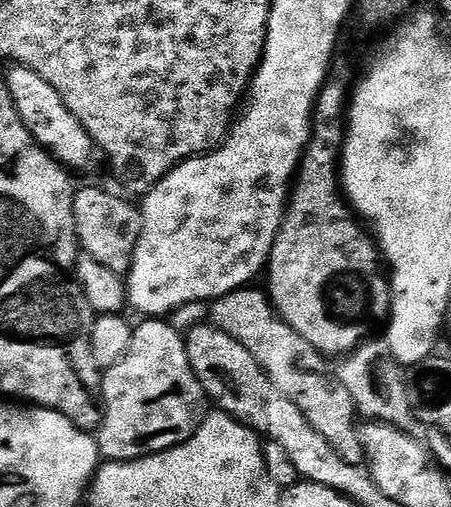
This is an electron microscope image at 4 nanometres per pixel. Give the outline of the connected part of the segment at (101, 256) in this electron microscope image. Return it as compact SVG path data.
M76 189L74 195L74 223L76 238L80 240L81 250L90 259L98 259L110 271L124 275L132 265L134 247L140 238L144 218L141 210L128 201L107 193L104 189Z

